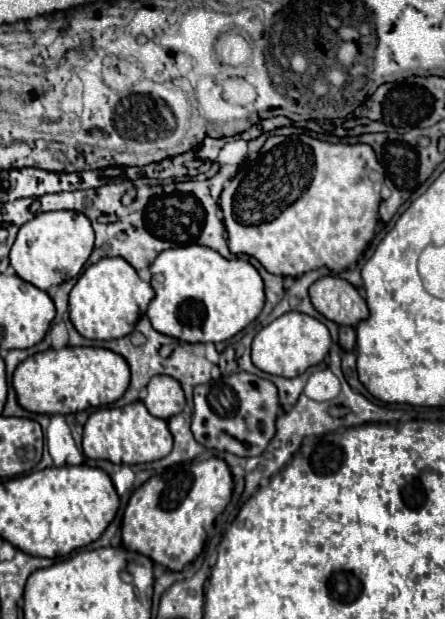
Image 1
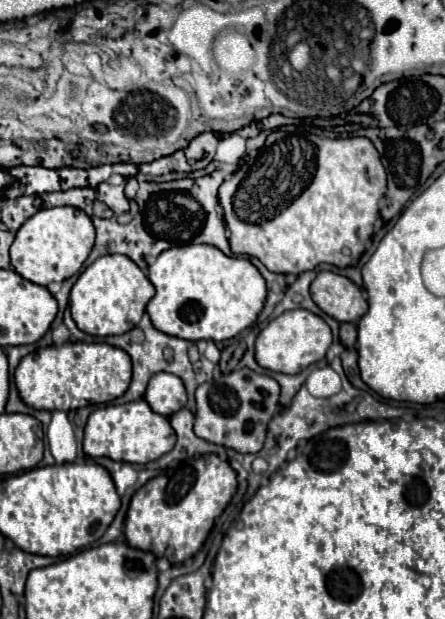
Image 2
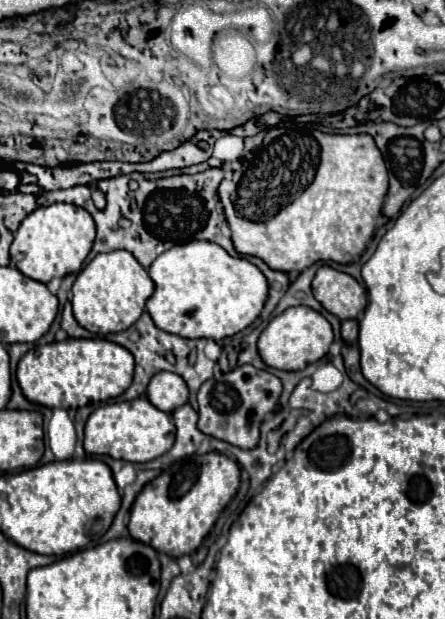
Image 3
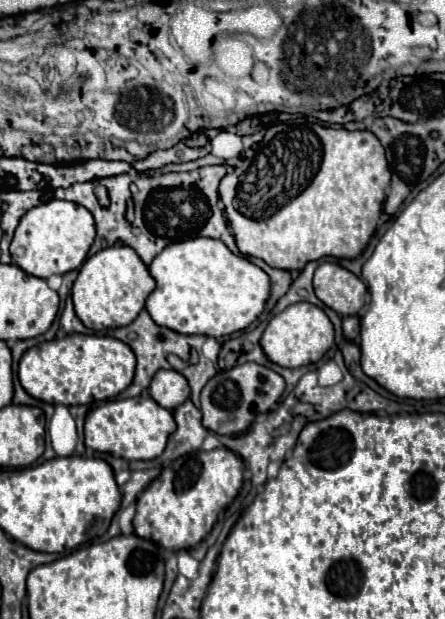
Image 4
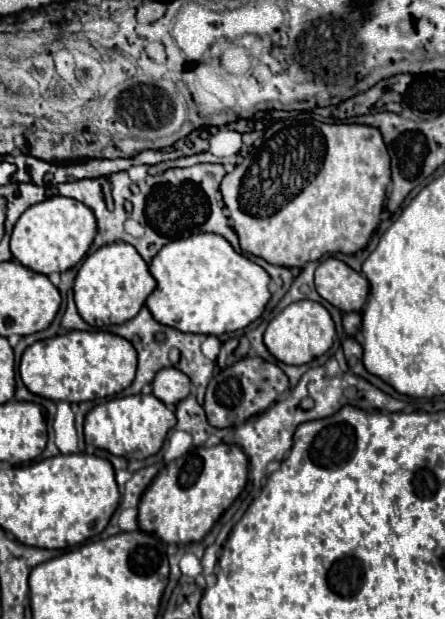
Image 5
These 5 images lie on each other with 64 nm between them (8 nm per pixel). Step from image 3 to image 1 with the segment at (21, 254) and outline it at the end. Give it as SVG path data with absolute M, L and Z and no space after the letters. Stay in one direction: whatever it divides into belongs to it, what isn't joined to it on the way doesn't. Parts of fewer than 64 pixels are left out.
M72 210L42 212L18 230L16 242L10 250L10 266L22 280L34 284L40 290L48 290L50 286L58 286L76 278L92 250L94 230L84 214Z

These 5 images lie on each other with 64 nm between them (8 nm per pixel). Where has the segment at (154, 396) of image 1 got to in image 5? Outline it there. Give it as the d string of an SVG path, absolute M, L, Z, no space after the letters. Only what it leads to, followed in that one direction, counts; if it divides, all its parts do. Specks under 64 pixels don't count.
M162 368L152 382L152 394L164 402L168 408L176 406L180 400L184 400L192 392L192 384L184 372L176 368Z

